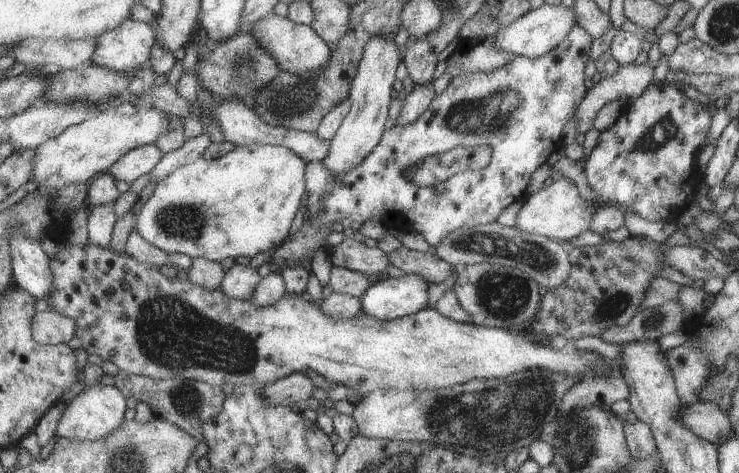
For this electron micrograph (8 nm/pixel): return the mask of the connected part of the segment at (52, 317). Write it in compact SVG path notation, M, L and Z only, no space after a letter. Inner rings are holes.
M55 309L39 311L32 320L32 333L44 345L66 343L76 336L76 320Z

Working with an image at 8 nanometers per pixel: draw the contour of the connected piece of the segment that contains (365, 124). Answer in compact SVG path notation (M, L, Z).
M383 35L372 36L364 44L359 69L352 80L351 90L348 91L349 110L329 140L328 153L321 161L334 176L334 180L337 175L351 171L353 167L363 162L371 154L373 147L380 142L381 135L385 132L385 122L387 122L385 118L387 118L391 84L395 80L395 66L399 64L399 48L393 46L393 38Z

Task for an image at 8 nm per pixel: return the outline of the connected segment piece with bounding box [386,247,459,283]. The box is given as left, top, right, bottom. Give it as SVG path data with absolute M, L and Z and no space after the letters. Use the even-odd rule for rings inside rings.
M400 247L386 254L388 262L403 270L405 274L418 274L423 276L430 283L438 283L447 278L451 274L451 270L456 270L459 267L452 267L444 260L441 260L431 253L422 253Z

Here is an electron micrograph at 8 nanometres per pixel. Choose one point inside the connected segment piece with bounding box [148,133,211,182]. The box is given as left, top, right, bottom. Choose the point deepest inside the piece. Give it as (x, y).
(191, 150)

